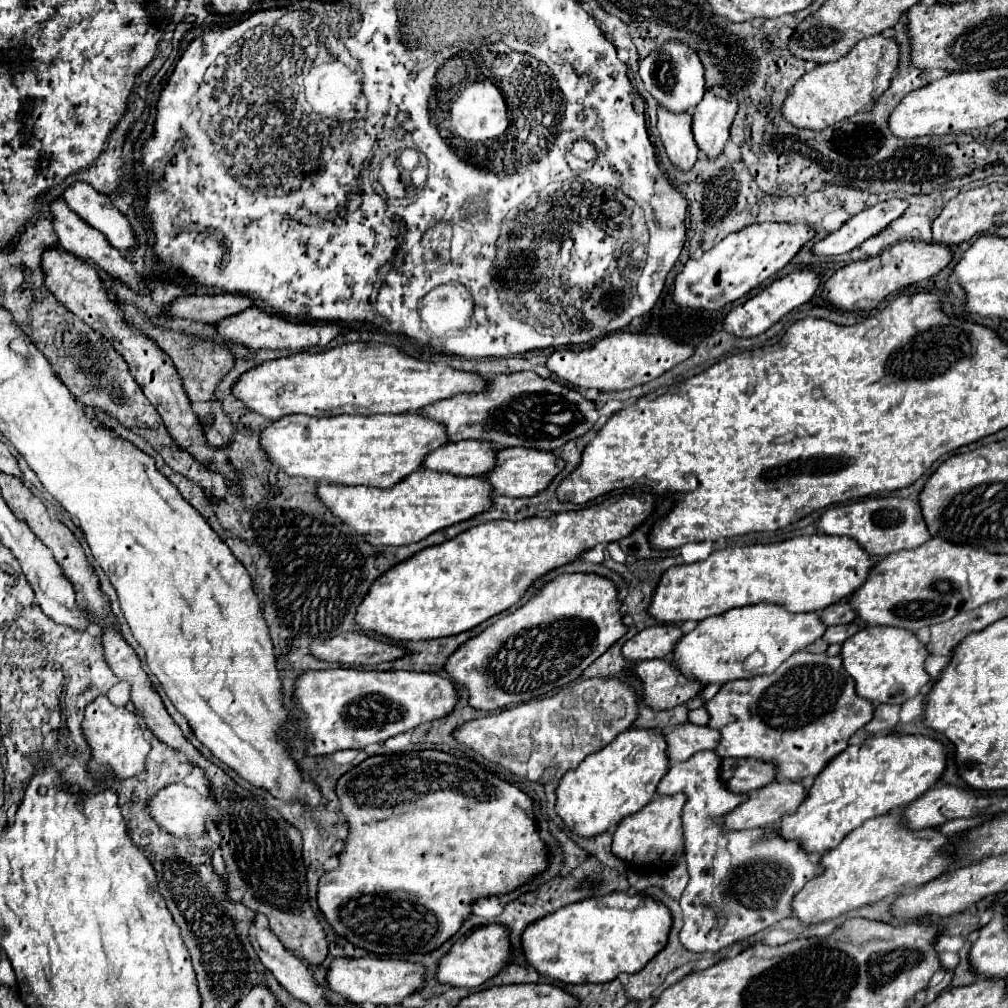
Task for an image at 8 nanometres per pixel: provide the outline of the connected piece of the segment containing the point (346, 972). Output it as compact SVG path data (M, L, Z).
M333 958L325 978L329 982L329 988L343 998L355 1002L355 1004L401 1004L405 996L419 990L423 986L423 972L425 968L421 964L405 962L405 960L383 960L383 958Z

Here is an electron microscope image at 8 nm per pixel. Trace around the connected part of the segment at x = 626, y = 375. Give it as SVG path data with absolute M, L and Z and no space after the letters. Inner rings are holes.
M615 332L609 334L587 350L557 350L549 356L547 368L561 380L569 382L575 388L597 388L599 392L617 392L627 390L639 384L645 384L663 372L671 370L679 362L687 360L693 354L693 346L677 344L667 336L659 334L627 334Z

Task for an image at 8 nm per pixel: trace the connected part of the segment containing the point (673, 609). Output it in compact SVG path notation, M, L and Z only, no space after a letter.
M813 534L813 536L797 536L791 540L775 542L775 544L753 544L753 546L735 546L735 548L723 548L709 554L709 558L695 562L695 564L681 564L671 566L659 580L659 584L653 590L649 614L665 624L677 624L685 620L703 620L713 614L723 614L731 608L749 606L749 604L781 604L789 612L819 612L825 606L847 598L865 582L865 574L873 566L873 560L857 542L849 542L849 538L829 538L825 534Z

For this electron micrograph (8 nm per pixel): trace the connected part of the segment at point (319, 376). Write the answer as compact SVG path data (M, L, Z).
M375 342L341 344L325 352L297 352L285 358L267 360L247 372L233 384L233 396L245 404L249 412L261 414L269 420L283 418L289 414L309 414L309 416L339 416L339 414L401 414L417 412L441 398L449 398L461 392L483 390L485 380L471 372L459 372L445 364L427 364L411 358L391 346Z

